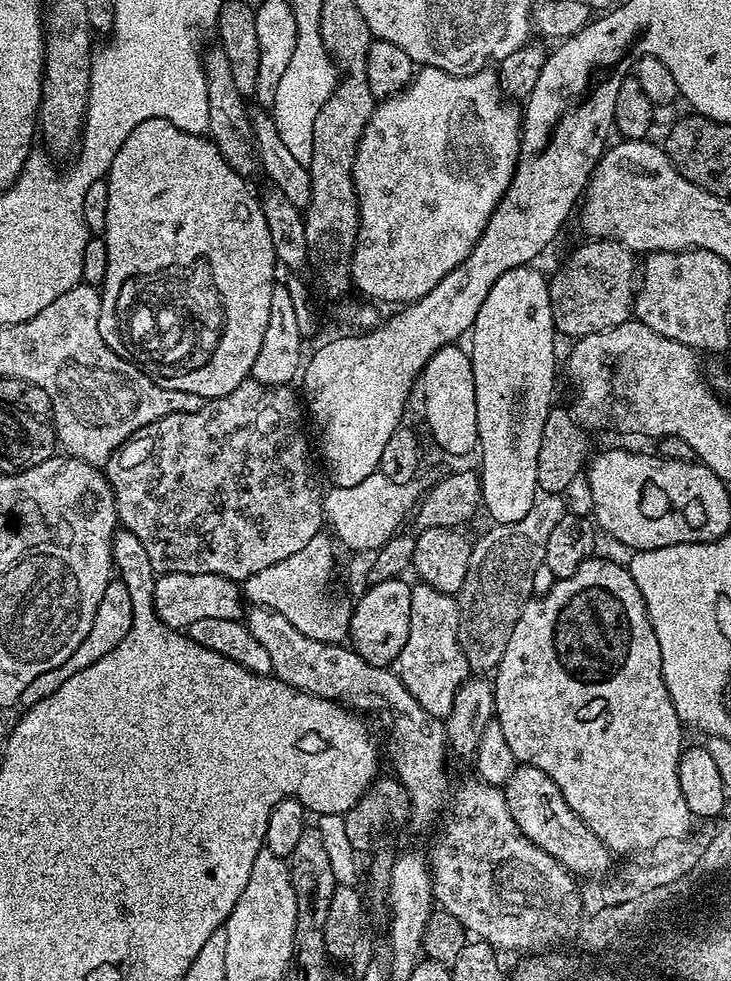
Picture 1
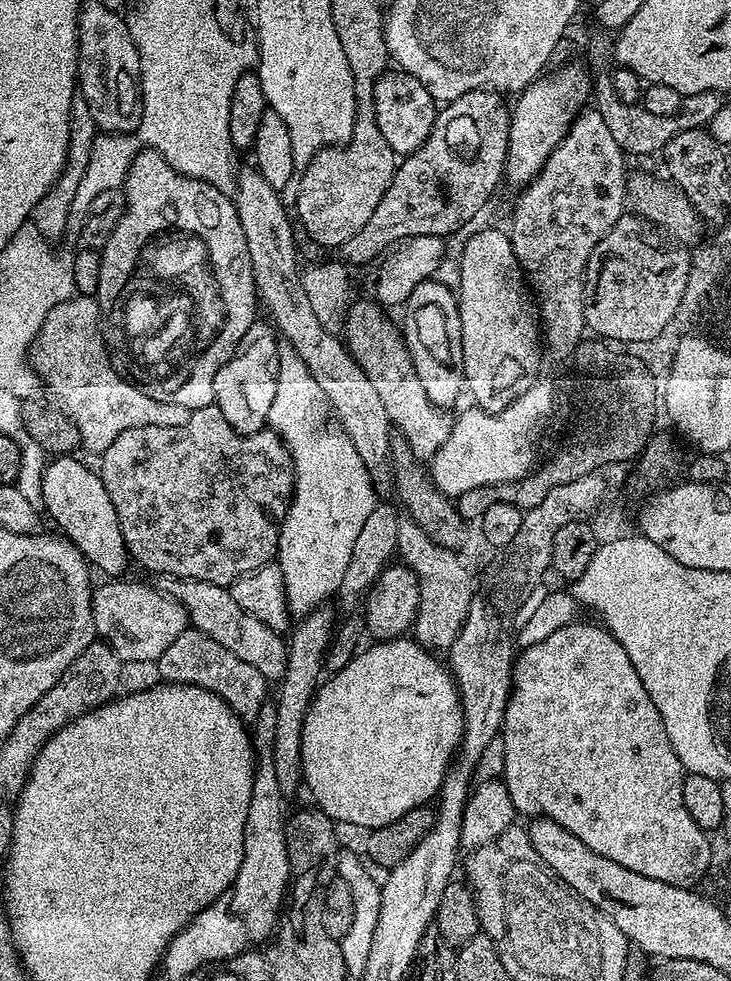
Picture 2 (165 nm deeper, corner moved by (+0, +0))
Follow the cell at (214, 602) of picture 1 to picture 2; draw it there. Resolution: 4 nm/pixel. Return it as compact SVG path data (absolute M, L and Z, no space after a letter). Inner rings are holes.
M104 583L108 584L99 585L92 593L92 626L95 635L110 645L122 662L151 665L189 627L184 605L167 591L159 592L148 584Z

